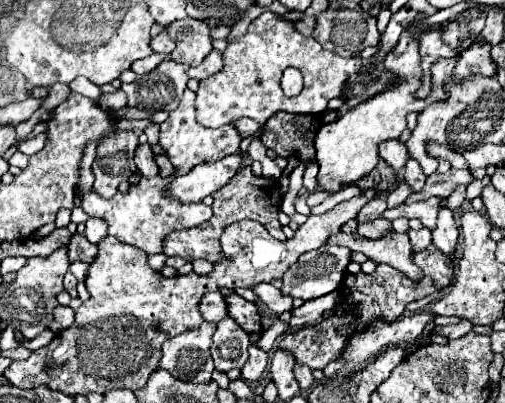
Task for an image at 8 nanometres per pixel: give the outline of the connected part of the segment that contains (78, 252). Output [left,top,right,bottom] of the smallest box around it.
[68,234,98,264]

